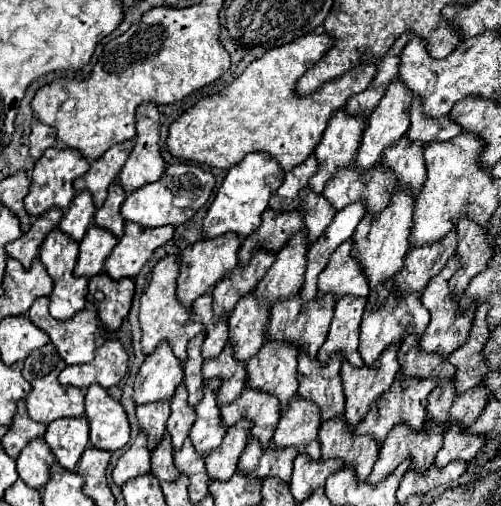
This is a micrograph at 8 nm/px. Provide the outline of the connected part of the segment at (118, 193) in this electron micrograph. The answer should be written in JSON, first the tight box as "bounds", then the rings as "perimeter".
{"bounds":[94,184,126,238],"perimeter":[[[112,184],[108,190],[108,198],[106,198],[104,206],[94,216],[94,224],[98,228],[108,230],[116,238],[120,238],[122,230],[124,230],[124,218],[120,214],[120,206],[122,206],[124,198],[126,198],[126,192],[118,184]]]}

